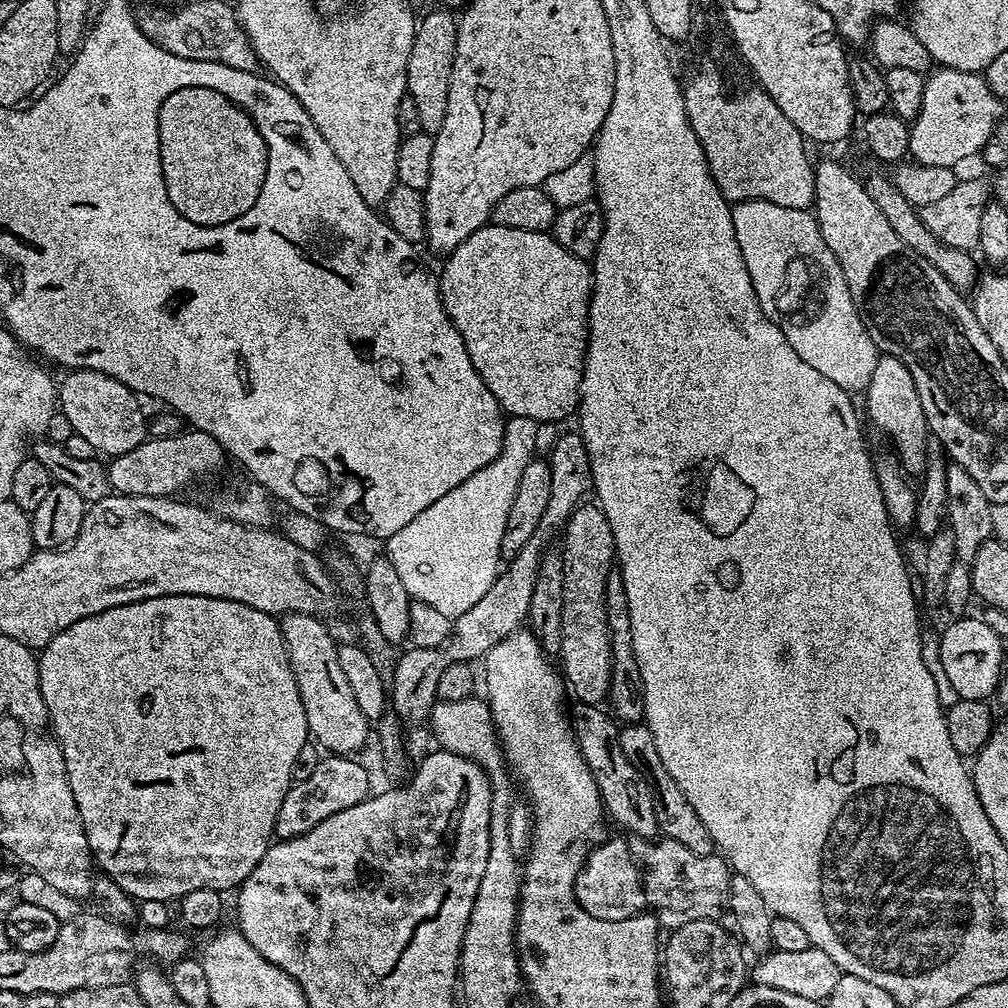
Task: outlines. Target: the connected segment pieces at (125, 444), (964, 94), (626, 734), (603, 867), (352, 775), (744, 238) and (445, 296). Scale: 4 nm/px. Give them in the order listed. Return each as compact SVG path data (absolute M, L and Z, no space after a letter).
M89 368L69 371L58 388L58 408L68 419L75 435L86 438L97 453L105 452L108 458L121 456L142 441L149 439L148 424L144 421L141 397L122 382Z
M943 66L933 69L924 81L921 108L909 129L911 138L908 152L913 156L911 159L921 166L954 168L974 154L979 155L991 141L1000 120L1003 119L1004 108L1006 108L1005 103L989 90L983 75Z
M625 723L620 728L620 739L618 743L622 754L626 754L626 758L631 762L632 768L637 772L639 779L641 781L644 779L649 784L645 785L650 789L658 805L660 832L669 840L682 842L682 846L686 846L690 850L705 854L711 853L714 845L710 834L706 830L702 818L698 818L694 806L690 806L686 794L682 794L678 782L674 782L674 778L670 778L670 774L658 754L658 746L654 746L654 734L648 729L647 723Z
M608 838L592 849L576 879L576 901L594 918L606 922L622 922L631 916L641 915L649 907L641 865L632 857L632 848L626 841Z
M325 755L310 774L310 778L295 781L288 789L286 798L282 798L282 806L278 809L276 819L275 835L282 840L300 836L310 831L318 822L330 818L330 814L338 814L338 810L350 810L350 806L358 806L358 802L367 800L373 791L371 788L372 780L356 758Z
M741 200L733 203L731 209L734 234L766 318L778 325L794 354L798 354L806 366L814 366L818 374L830 378L830 382L842 386L850 394L863 393L874 378L878 349L860 321L842 266L830 246L826 246L815 215L803 208L783 208L765 200Z
M491 222L484 225L466 242L462 242L453 252L447 253L444 269L438 272L440 297L444 303L446 314L452 325L462 334L462 342L470 354L470 362L474 362L474 370L484 380L484 385L494 394L501 409L508 416L525 416L538 422L544 420L560 420L577 411L580 403L580 383L584 377L584 358L588 351L588 297L592 294L592 269L587 259L572 255L557 240L552 239L548 232L531 232L530 230L514 230L506 226L498 226Z

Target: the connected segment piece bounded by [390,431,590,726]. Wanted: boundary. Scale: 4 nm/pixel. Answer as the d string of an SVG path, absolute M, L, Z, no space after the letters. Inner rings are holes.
M575 431L568 432L556 440L552 448L550 463L552 465L552 486L550 488L550 502L546 506L546 514L542 514L542 522L538 522L538 530L518 550L516 556L507 561L506 567L497 576L494 586L486 590L486 595L466 610L466 614L455 617L452 633L448 640L437 648L409 647L409 652L399 653L394 680L390 687L390 708L400 719L409 725L416 726L429 719L432 705L437 703L436 691L438 678L442 678L442 670L454 662L479 661L491 648L498 646L510 634L521 631L529 619L530 598L534 598L534 582L538 578L540 560L544 555L552 535L567 524L570 514L582 503L580 496L589 495L590 469L588 466L588 447L584 444L583 436Z

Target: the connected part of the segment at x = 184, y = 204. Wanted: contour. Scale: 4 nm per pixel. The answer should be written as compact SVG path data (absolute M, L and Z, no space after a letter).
M183 87L182 90L175 91L166 98L166 102L160 108L159 112L159 140L160 153L162 154L163 176L167 186L167 194L173 202L176 209L186 218L190 219L196 225L224 225L226 222L233 221L234 218L240 217L254 206L258 200L262 186L268 182L268 150L267 139L260 134L253 120L243 107L235 104L233 99L222 94L216 89L208 87Z

